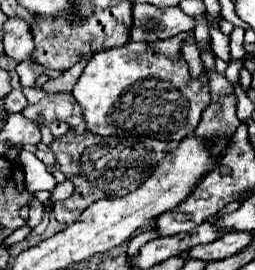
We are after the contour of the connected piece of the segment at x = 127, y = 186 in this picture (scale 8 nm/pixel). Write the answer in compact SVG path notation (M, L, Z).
M70 130L64 136L54 138L50 150L58 158L58 168L66 174L68 180L74 182L74 194L54 204L54 216L62 224L74 224L86 206L100 198L124 196L136 190L156 168L160 158L168 152L168 144L154 138L126 138L126 136L96 136L90 130L84 134L76 134Z

